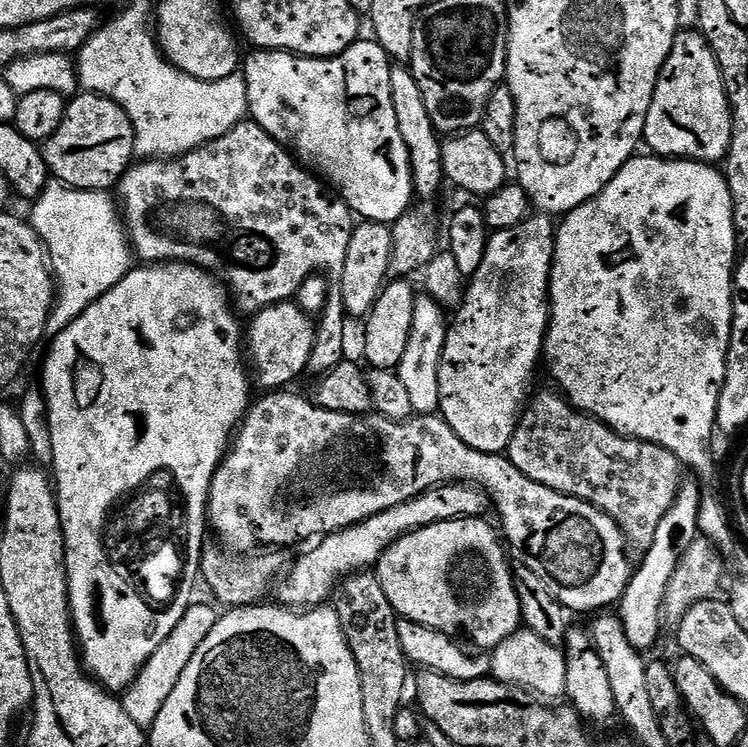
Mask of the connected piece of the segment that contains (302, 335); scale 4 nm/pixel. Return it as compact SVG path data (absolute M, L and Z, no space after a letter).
M295 302L272 304L268 308L259 309L255 316L252 329L246 332L246 348L250 353L255 379L256 376L260 379L264 390L287 389L291 380L309 371L308 363L315 346L317 325L313 317L304 313Z

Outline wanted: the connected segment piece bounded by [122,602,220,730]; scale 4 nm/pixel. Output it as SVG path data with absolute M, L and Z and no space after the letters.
M200 602L193 603L186 614L182 616L182 620L178 622L178 626L171 631L170 638L166 638L166 641L162 642L162 646L144 664L143 670L127 691L122 702L130 718L133 718L135 724L140 728L151 729L162 706L165 705L167 698L170 698L170 694L174 692L174 687L177 686L178 680L185 672L186 666L189 665L202 642L206 640L206 636L210 634L219 617L219 613L215 612L212 607L200 604Z

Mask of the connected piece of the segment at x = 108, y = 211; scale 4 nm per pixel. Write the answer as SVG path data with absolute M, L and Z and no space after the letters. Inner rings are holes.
M49 182L43 192L35 197L30 215L32 229L40 236L44 244L44 250L48 254L52 275L58 285L59 291L48 313L48 332L57 334L70 322L74 322L85 310L98 298L110 291L126 275L134 264L134 252L130 247L130 241L126 235L126 229L122 223L121 213L115 199L108 197L107 191L84 192L80 188L69 188L68 185L59 182Z

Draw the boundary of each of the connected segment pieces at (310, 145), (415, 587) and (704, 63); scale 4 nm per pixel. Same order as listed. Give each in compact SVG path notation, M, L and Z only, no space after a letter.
M361 38L352 44L342 54L327 58L301 58L291 52L270 52L267 50L256 50L251 53L253 56L243 61L242 75L246 82L246 94L248 95L248 111L251 119L270 134L280 144L294 150L299 163L311 170L321 181L327 182L338 193L339 199L343 200L357 217L368 222L386 224L391 226L394 221L409 211L408 208L414 201L414 192L410 187L410 165L408 163L408 151L406 144L402 142L402 134L398 130L398 118L394 118L394 98L390 78L392 77L393 61L388 59L386 50L375 38Z
M465 518L431 524L399 536L380 555L379 562L374 565L374 575L397 617L444 632L447 636L459 634L485 650L494 650L521 631L521 593L515 592L513 575L507 574L501 564L501 557L506 554L504 548L500 549L501 537L498 532L496 537L495 530L486 521L484 518Z
M684 30L677 35L672 53L662 66L658 82L654 86L654 98L646 114L643 143L647 151L661 158L698 160L701 164L716 166L725 159L731 140L732 110L728 105L723 76L711 47L696 30Z

